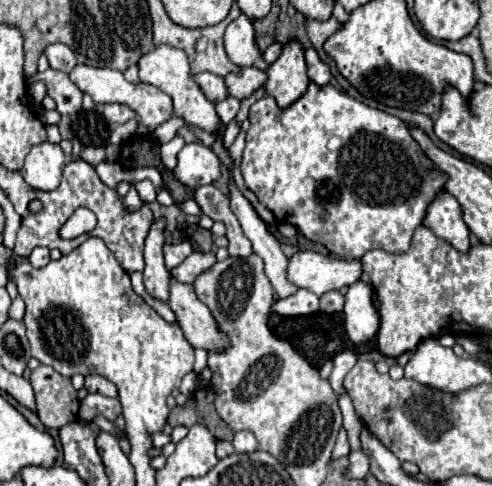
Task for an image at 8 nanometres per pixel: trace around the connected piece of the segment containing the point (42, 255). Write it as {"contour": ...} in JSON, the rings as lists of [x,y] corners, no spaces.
{"contour":[[[34,248],[32,250],[32,254],[30,254],[30,264],[34,266],[34,268],[42,268],[42,266],[46,266],[48,262],[50,262],[50,254],[48,254],[50,250],[48,248]]]}

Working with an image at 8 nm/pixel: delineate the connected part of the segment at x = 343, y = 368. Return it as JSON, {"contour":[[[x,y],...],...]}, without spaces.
{"contour":[[[342,350],[334,356],[334,370],[332,370],[332,376],[330,376],[330,384],[332,384],[336,394],[346,392],[344,386],[342,386],[342,380],[354,364],[356,364],[356,354],[352,350]]]}

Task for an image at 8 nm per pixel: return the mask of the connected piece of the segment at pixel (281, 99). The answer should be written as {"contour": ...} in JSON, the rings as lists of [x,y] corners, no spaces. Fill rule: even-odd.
{"contour":[[[288,42],[282,56],[266,70],[266,76],[266,94],[272,96],[280,108],[294,104],[310,84],[302,46],[298,42]]]}

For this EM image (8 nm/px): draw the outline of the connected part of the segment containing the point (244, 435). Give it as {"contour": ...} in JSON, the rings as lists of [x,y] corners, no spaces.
{"contour":[[[246,430],[244,432],[236,432],[232,444],[234,444],[236,454],[248,454],[248,452],[258,450],[258,442],[256,442],[254,434],[252,432],[246,432]]]}

